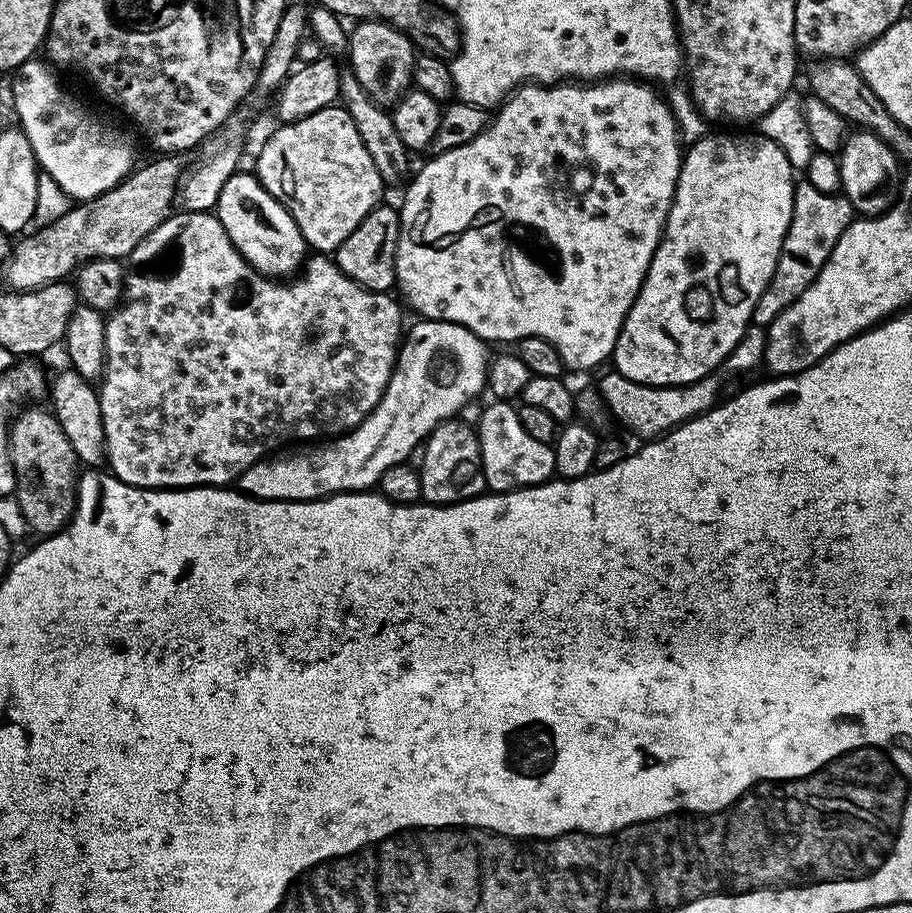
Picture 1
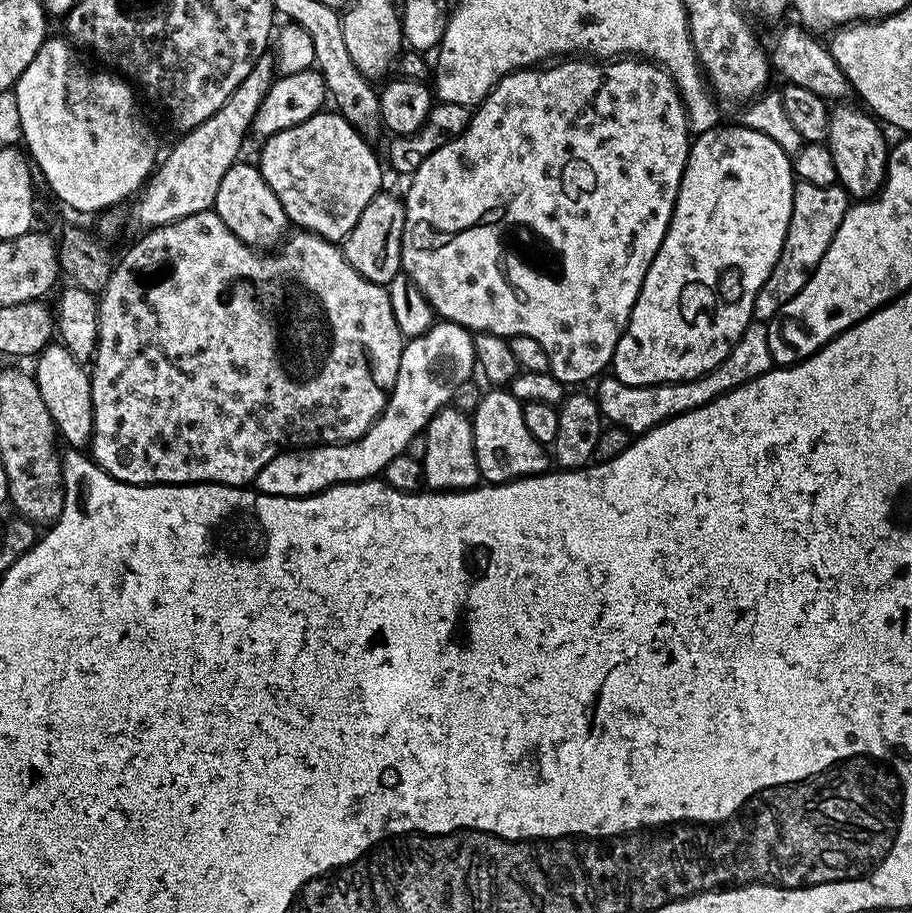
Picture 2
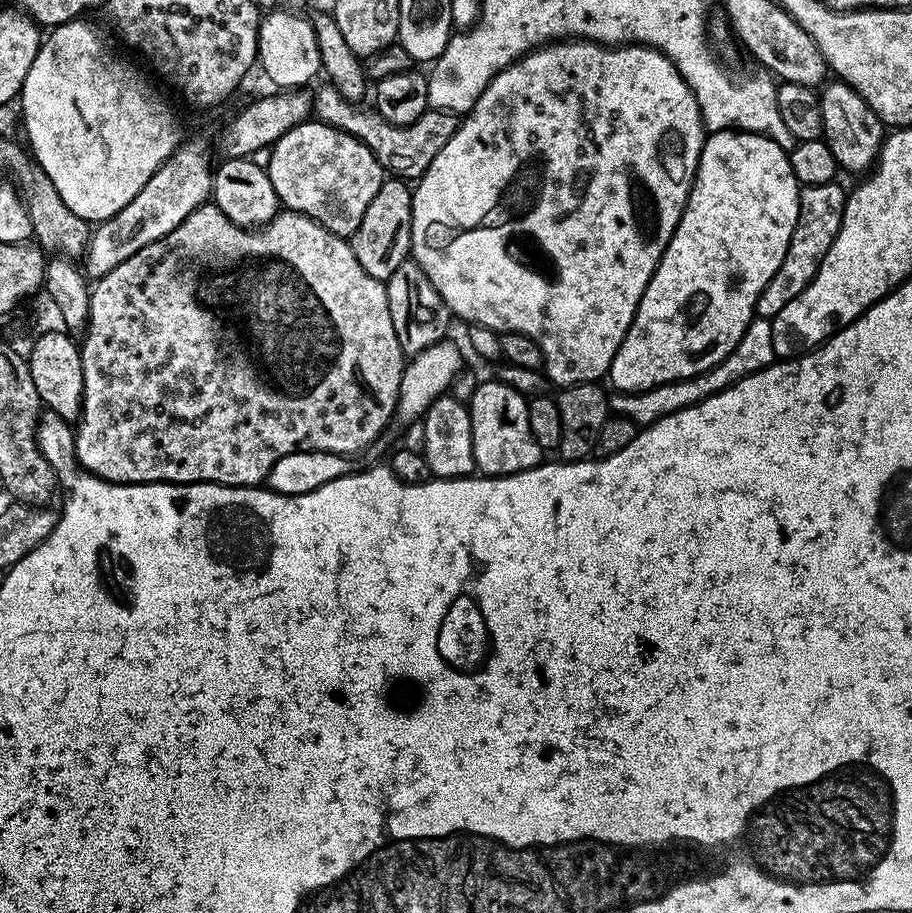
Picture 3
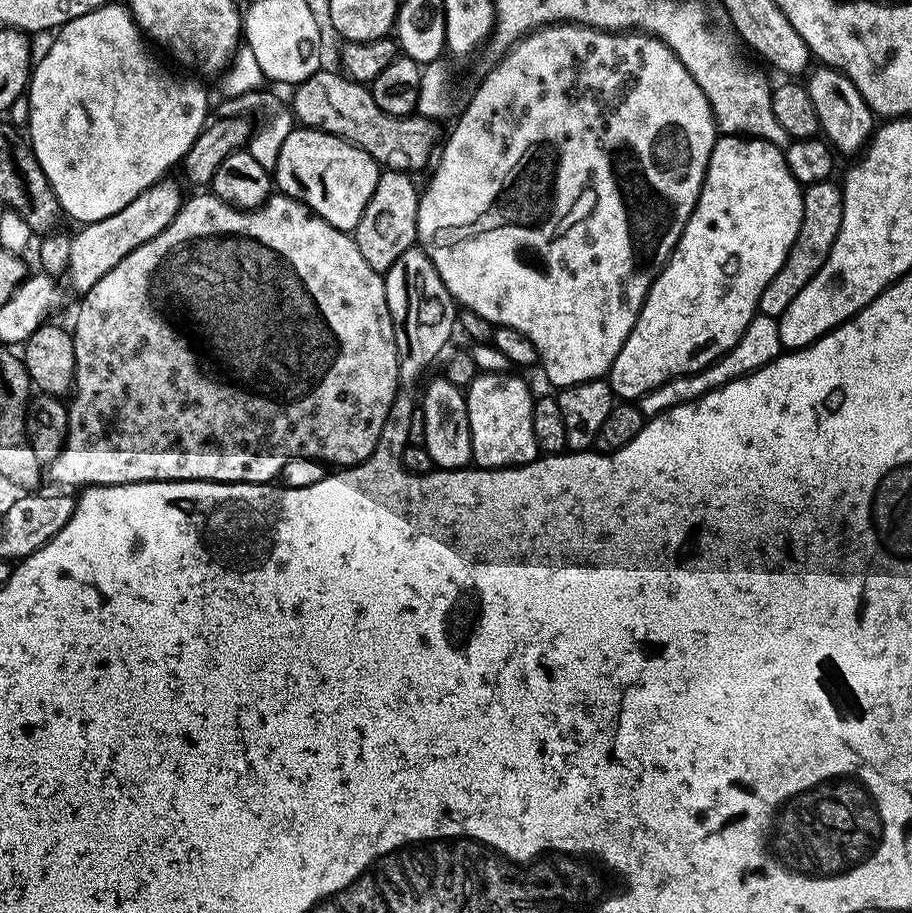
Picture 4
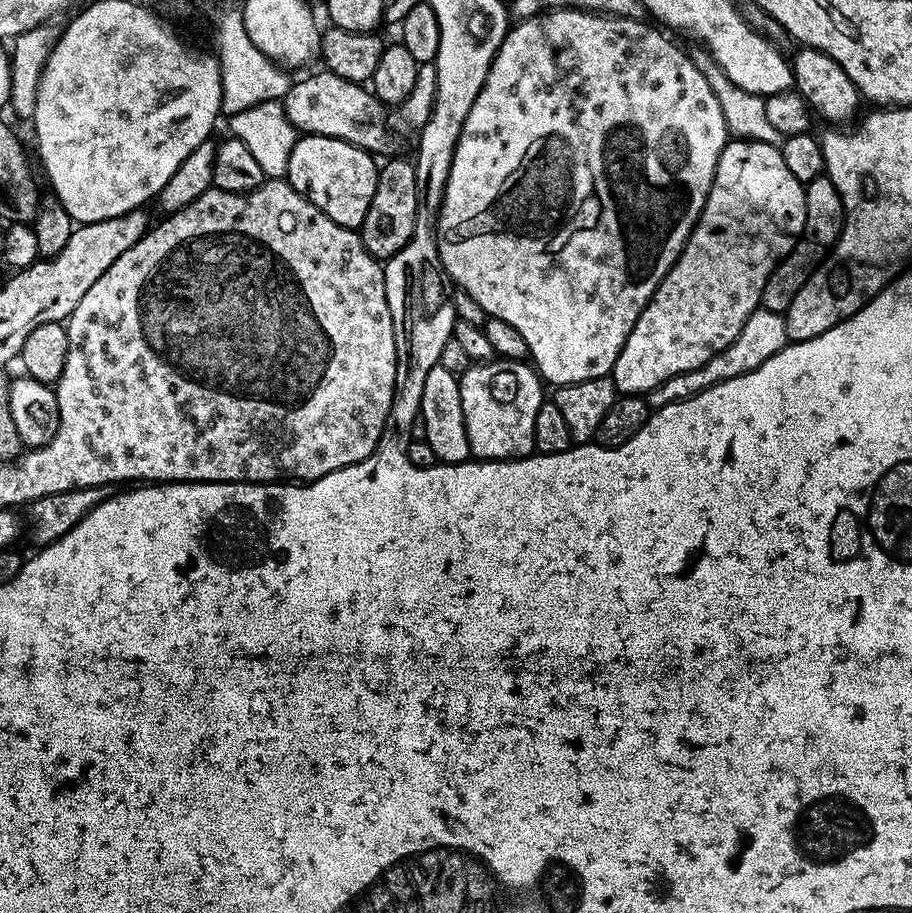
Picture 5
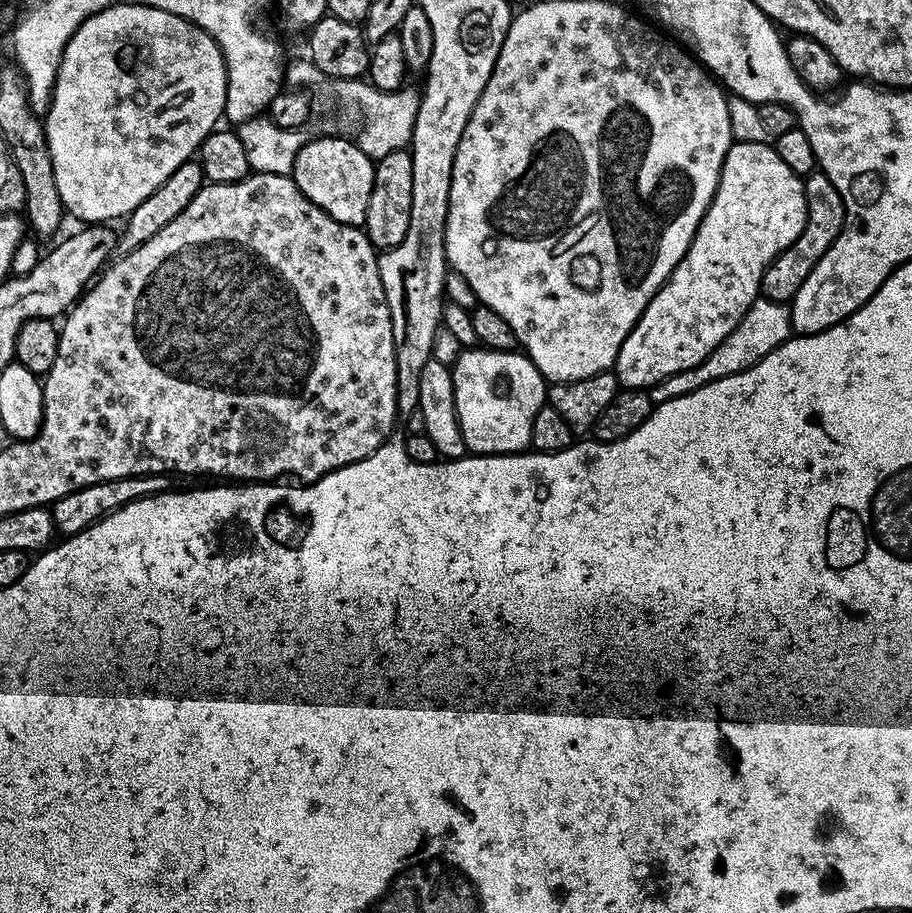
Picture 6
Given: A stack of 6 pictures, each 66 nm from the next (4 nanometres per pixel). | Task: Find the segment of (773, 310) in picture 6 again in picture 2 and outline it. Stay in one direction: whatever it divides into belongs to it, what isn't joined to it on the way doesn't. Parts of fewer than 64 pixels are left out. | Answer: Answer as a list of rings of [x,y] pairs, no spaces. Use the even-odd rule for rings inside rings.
[[[753,322],[746,326],[742,338],[732,347],[730,354],[726,354],[724,361],[696,380],[683,380],[673,384],[630,386],[622,383],[617,376],[604,374],[595,381],[594,395],[596,405],[600,407],[601,417],[620,416],[619,427],[627,428],[633,434],[643,434],[670,418],[706,406],[719,393],[737,388],[745,380],[768,371],[769,367],[767,323]]]

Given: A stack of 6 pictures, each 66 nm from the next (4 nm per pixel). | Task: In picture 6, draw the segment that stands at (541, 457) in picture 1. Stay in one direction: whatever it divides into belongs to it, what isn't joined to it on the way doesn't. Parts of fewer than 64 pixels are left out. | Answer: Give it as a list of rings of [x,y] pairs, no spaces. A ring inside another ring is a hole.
[[[472,346],[461,351],[451,369],[465,449],[481,456],[523,453],[530,445],[534,414],[546,404],[546,381],[527,355],[520,350],[494,352]]]

